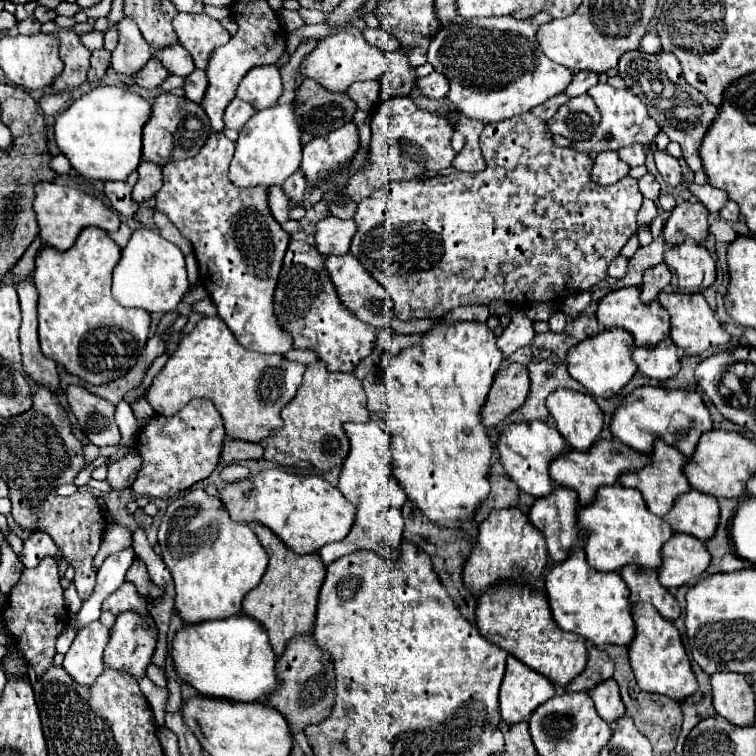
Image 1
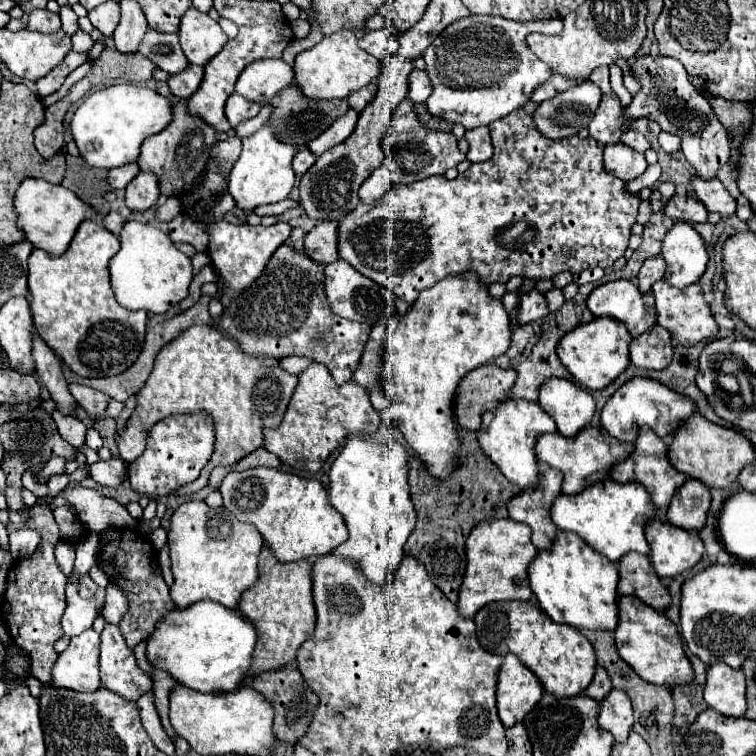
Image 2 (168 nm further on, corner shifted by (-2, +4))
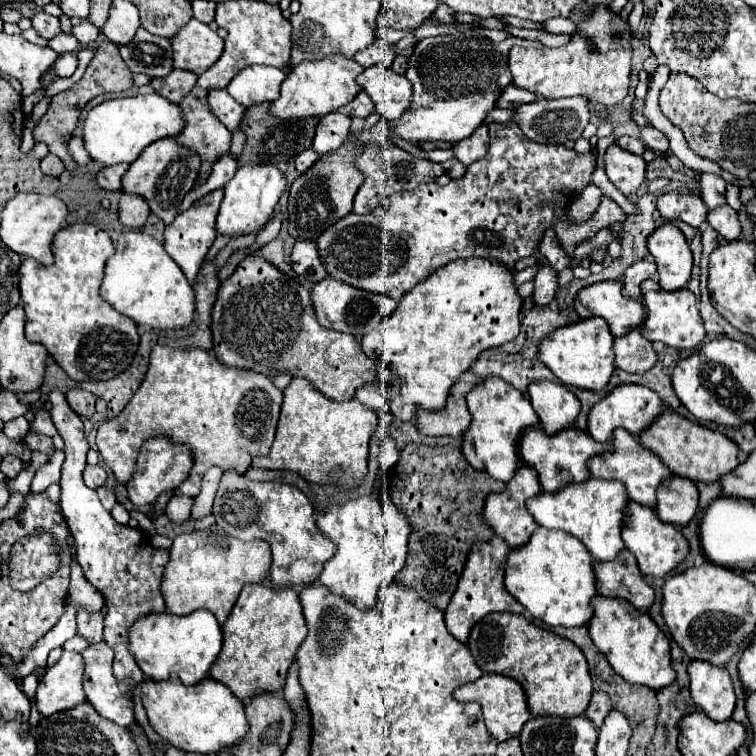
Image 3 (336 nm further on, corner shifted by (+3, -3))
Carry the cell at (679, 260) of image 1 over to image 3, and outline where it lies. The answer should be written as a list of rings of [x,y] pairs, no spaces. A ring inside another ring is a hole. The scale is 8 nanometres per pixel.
[[[663,224],[649,236],[647,248],[657,262],[661,288],[669,292],[685,288],[693,274],[693,254],[683,232],[673,224]]]

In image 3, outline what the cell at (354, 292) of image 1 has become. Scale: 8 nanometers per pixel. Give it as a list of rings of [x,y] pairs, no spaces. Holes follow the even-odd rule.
[[[327,276],[325,280],[321,280],[313,286],[311,300],[313,300],[317,320],[319,320],[321,326],[353,334],[355,338],[363,338],[365,334],[373,332],[397,308],[397,302],[389,296],[365,292],[365,290],[359,290],[359,288],[351,288],[349,284],[333,280],[331,276]]]

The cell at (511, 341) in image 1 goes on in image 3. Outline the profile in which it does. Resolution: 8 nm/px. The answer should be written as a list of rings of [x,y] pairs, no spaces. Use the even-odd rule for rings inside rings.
[[[547,266],[543,270],[537,272],[535,276],[535,288],[533,288],[533,304],[535,306],[545,306],[553,300],[555,292],[557,292],[557,274]]]

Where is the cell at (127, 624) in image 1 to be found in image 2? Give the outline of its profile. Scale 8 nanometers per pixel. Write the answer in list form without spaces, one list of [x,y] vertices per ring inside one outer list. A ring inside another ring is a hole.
[[[106,625],[100,633],[100,681],[126,701],[138,701],[152,689],[152,681],[136,665],[134,651],[126,645],[116,625]]]

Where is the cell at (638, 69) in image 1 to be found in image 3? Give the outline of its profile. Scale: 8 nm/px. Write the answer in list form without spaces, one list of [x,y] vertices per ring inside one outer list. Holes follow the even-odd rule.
[[[699,172],[699,184],[701,184],[701,200],[705,202],[707,208],[717,208],[725,204],[725,192],[727,184],[719,174],[709,174],[709,172]]]

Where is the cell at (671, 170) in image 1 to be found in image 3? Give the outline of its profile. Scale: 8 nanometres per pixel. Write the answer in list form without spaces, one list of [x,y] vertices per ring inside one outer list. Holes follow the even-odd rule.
[[[723,204],[721,208],[711,210],[711,214],[707,214],[707,222],[725,238],[725,240],[735,240],[741,232],[739,220],[737,220],[737,212]]]

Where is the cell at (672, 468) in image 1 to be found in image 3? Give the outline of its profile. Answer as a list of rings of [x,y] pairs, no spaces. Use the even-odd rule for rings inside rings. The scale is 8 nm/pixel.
[[[617,428],[617,432],[613,432],[613,452],[601,454],[601,456],[595,456],[593,460],[589,460],[589,470],[591,470],[593,478],[623,482],[627,486],[631,500],[635,500],[637,504],[645,504],[649,508],[653,508],[657,504],[659,484],[663,480],[669,480],[669,476],[671,476],[669,468],[665,468],[663,462],[653,452],[643,448],[641,442],[631,432],[625,432],[621,428]]]

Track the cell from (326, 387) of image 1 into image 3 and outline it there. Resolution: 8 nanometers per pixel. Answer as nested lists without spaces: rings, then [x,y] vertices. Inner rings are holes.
[[[293,378],[283,394],[275,442],[267,456],[253,458],[253,466],[297,472],[315,484],[339,482],[341,486],[357,486],[367,474],[367,446],[379,424],[377,414],[357,398],[345,402],[329,400],[305,378]]]

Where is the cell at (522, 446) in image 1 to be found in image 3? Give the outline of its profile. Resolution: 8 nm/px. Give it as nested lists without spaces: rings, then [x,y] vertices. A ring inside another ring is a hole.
[[[489,378],[477,384],[477,388],[473,388],[467,394],[467,406],[473,416],[473,422],[469,430],[463,434],[463,444],[461,444],[467,462],[473,468],[483,470],[483,472],[487,468],[489,476],[493,476],[495,480],[509,482],[519,468],[519,454],[517,454],[519,442],[517,440],[521,438],[525,428],[539,426],[539,418],[535,410],[531,408],[525,394],[511,388],[511,384],[499,378]]]

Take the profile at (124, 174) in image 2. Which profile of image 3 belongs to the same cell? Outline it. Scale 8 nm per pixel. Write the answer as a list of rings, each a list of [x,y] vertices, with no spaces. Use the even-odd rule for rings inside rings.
[[[117,164],[117,166],[109,166],[109,168],[103,168],[101,174],[97,176],[97,182],[101,188],[109,190],[109,192],[119,192],[121,190],[121,178],[125,174],[129,166],[127,164]]]

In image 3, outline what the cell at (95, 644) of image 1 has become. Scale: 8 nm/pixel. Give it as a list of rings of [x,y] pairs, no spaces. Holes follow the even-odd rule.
[[[63,650],[59,662],[47,668],[35,694],[37,708],[43,716],[51,716],[85,702],[83,662],[85,660],[81,660],[81,652]]]

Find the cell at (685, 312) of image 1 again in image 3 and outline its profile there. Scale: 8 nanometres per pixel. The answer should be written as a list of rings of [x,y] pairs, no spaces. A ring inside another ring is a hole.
[[[645,280],[645,284],[641,284],[641,294],[647,308],[647,320],[641,328],[641,334],[647,340],[651,342],[659,340],[665,346],[673,346],[679,350],[691,350],[703,342],[705,338],[703,320],[697,310],[697,298],[689,288],[681,288],[677,292],[665,292],[655,280]]]

